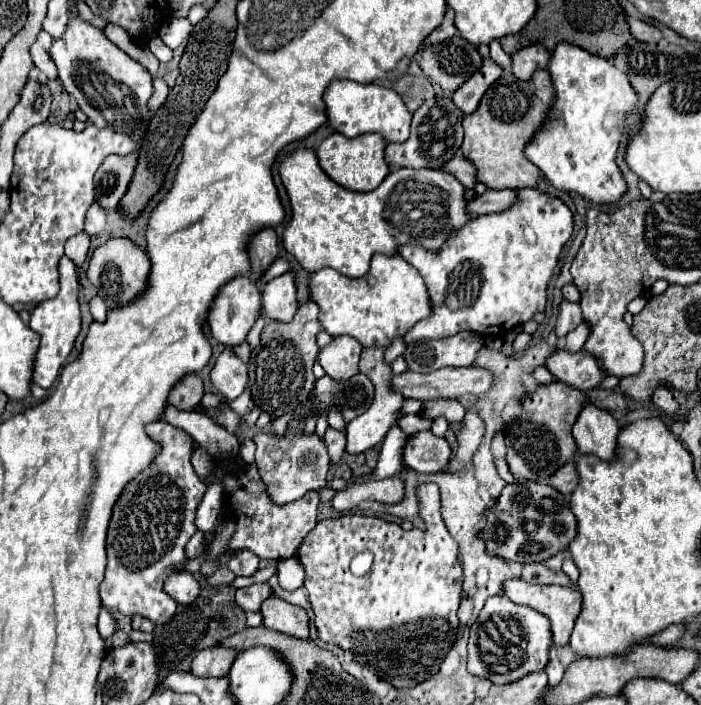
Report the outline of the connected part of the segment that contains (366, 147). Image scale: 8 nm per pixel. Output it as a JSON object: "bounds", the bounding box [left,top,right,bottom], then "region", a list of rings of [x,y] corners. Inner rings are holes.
{"bounds":[316,133,390,191],"region":[[[332,133],[330,137],[326,137],[320,143],[316,155],[318,155],[320,167],[338,185],[342,185],[350,191],[372,191],[390,173],[390,167],[386,165],[386,157],[384,157],[384,147],[386,147],[386,141],[380,137],[380,133],[366,133],[366,135],[354,137],[354,139],[348,139],[340,133]]]}

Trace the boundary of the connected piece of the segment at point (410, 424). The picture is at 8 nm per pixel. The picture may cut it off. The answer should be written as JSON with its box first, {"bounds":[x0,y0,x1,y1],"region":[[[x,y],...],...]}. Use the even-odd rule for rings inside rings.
{"bounds":[398,415,432,435],"region":[[[404,415],[398,419],[398,425],[406,435],[414,435],[418,431],[426,431],[432,427],[432,419],[424,419],[420,415]]]}

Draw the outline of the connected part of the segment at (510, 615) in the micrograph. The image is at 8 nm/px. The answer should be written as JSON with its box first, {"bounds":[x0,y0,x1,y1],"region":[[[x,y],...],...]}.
{"bounds":[468,595,552,683],"region":[[[494,595],[486,601],[476,623],[470,627],[468,639],[468,671],[472,675],[490,679],[492,683],[510,683],[526,673],[540,671],[548,663],[548,649],[552,645],[550,621],[528,605],[516,605],[504,595]]]}

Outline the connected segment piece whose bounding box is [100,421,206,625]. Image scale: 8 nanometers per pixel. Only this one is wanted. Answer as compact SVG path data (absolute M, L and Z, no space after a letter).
M154 421L146 425L146 435L160 445L160 451L150 469L138 473L114 503L106 535L108 567L100 585L100 599L106 609L118 609L128 617L140 613L156 625L162 625L176 611L176 601L162 591L162 585L164 579L174 573L174 563L186 563L184 547L196 533L194 515L206 485L188 461L194 449L188 433Z

